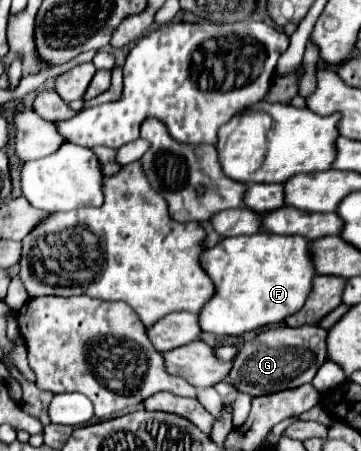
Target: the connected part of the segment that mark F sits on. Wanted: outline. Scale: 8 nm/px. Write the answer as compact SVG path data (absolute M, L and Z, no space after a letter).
M267 232L223 238L217 246L203 252L201 266L215 282L215 296L199 312L199 324L215 336L239 336L267 324L283 322L301 310L313 290L315 278L307 238Z

